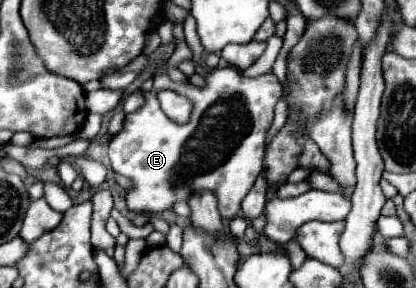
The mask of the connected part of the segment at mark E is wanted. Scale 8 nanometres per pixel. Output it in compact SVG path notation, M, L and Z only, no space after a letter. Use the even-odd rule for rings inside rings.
M233 66L213 68L203 88L197 88L191 82L173 82L167 74L155 75L153 81L153 88L144 93L145 104L139 110L125 116L125 124L121 132L111 138L109 150L107 150L111 168L117 174L133 180L133 190L127 192L129 210L145 212L145 214L159 214L163 210L169 210L175 202L187 200L191 192L199 188L209 188L215 192L219 200L221 218L235 218L241 212L243 198L253 188L257 176L263 170L261 162L265 154L265 136L273 122L275 104L279 102L283 94L281 82L271 72L259 78L247 78L241 74L241 70ZM165 88L187 96L195 104L189 124L175 124L163 114L163 110L159 108L157 92Z

